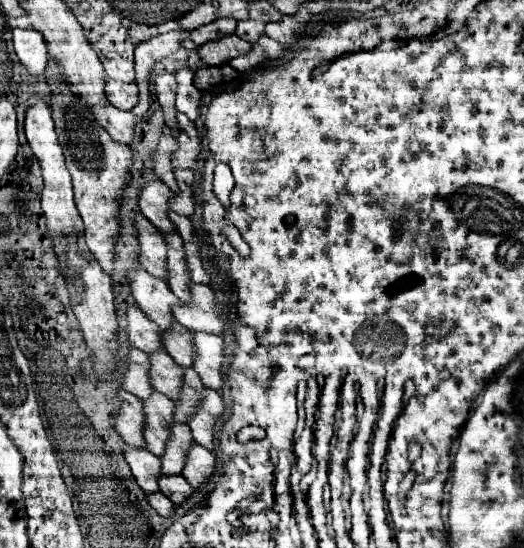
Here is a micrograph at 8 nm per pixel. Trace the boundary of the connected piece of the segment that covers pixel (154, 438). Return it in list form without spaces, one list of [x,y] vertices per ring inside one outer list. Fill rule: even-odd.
[[[154,392],[152,398],[144,402],[144,410],[146,410],[144,426],[146,446],[152,454],[162,458],[166,438],[170,438],[170,422],[174,422],[174,402],[168,400],[164,394]]]

